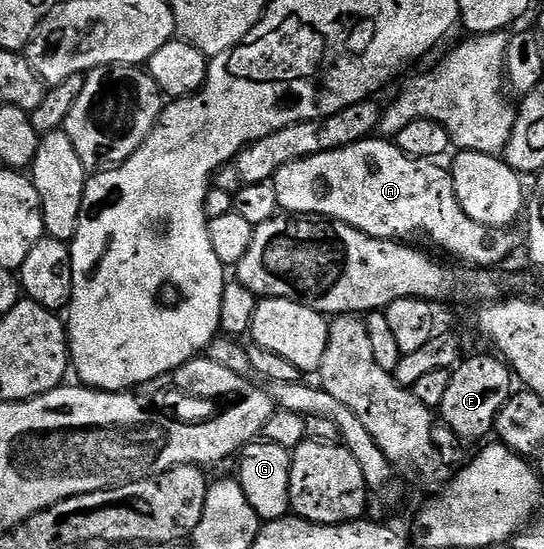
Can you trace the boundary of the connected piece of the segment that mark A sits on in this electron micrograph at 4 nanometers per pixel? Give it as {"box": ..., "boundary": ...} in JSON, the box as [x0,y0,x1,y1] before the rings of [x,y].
{"box":[273,138,503,265],"boundary":[[[368,138],[281,166],[273,183],[284,213],[337,220],[378,240],[407,242],[410,236],[428,236],[437,247],[468,260],[468,265],[498,265],[503,244],[495,237],[496,229],[473,222],[461,210],[451,173],[441,165],[406,156],[390,139]]]}

